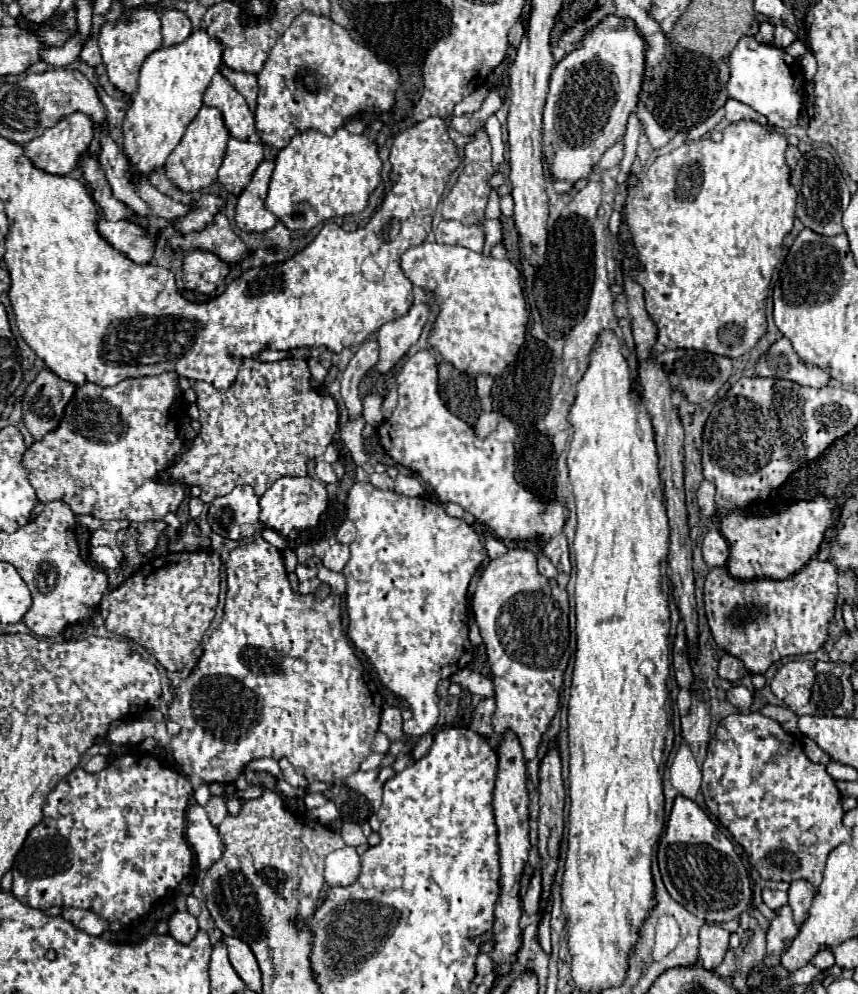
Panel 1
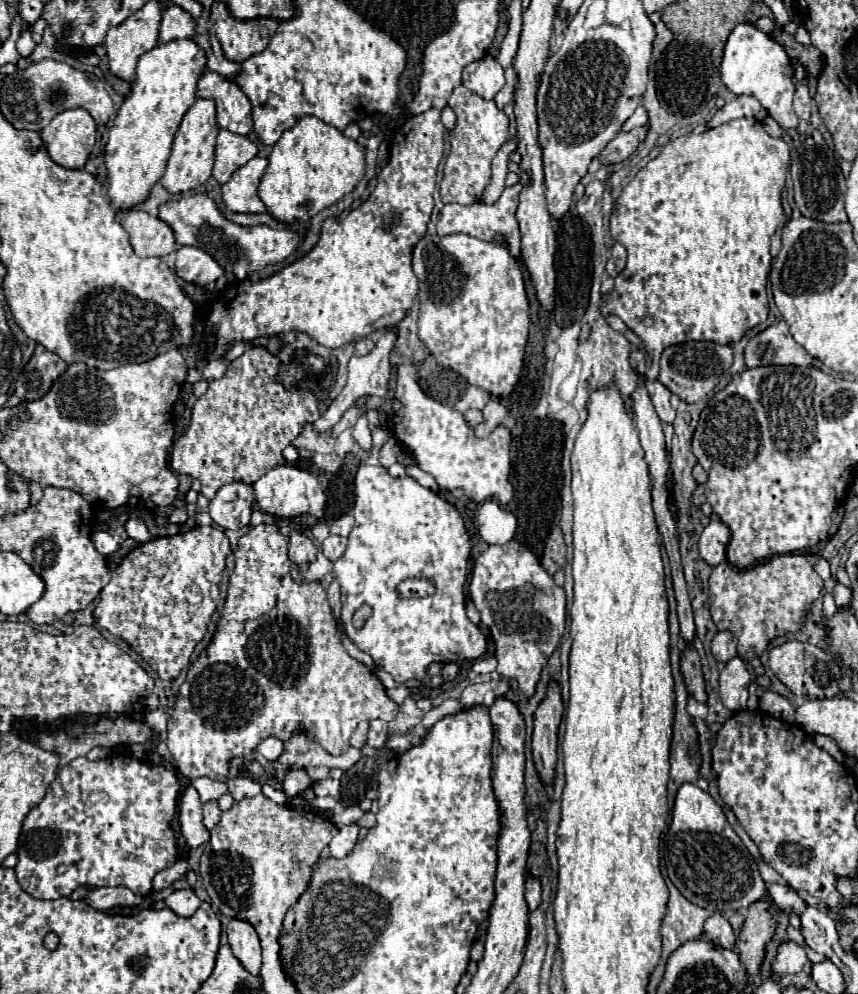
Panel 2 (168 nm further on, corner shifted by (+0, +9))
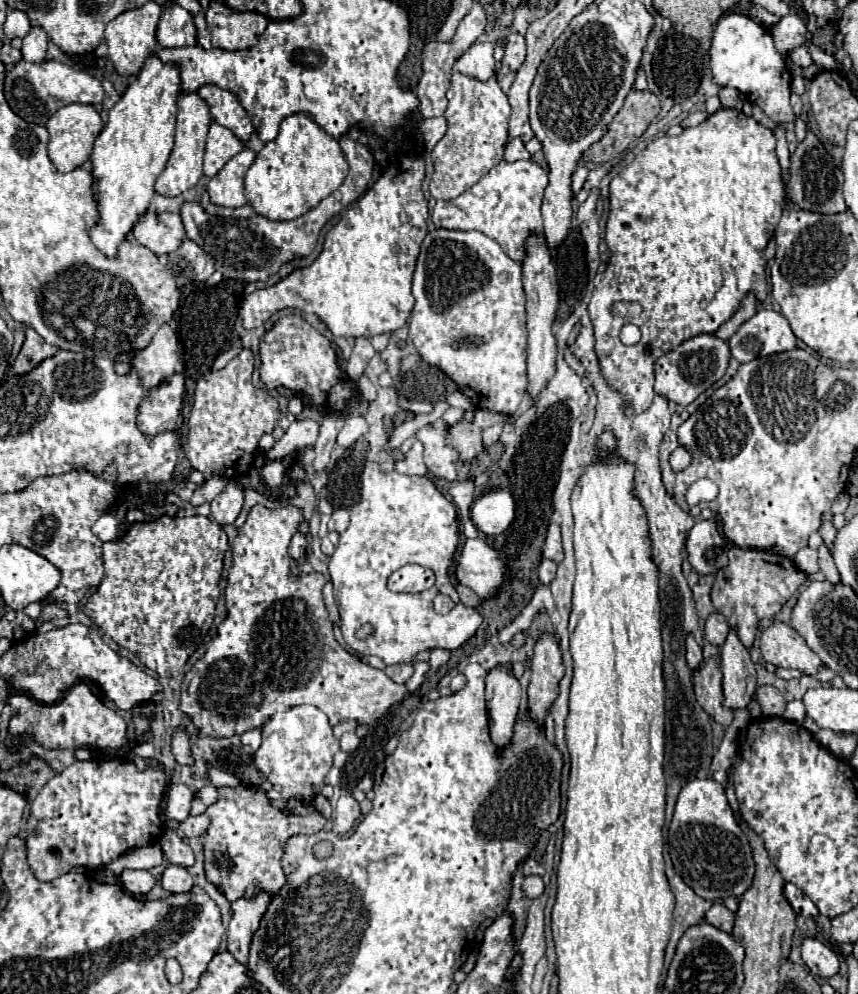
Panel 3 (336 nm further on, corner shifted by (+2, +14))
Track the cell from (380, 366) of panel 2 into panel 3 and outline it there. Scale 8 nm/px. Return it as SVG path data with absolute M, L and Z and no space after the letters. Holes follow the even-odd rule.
M306 418L306 420L292 422L290 428L286 430L284 438L278 440L272 450L266 452L266 458L268 460L280 460L280 458L292 454L294 450L312 446L316 442L316 438L318 438L318 430L320 430L320 424L316 420Z

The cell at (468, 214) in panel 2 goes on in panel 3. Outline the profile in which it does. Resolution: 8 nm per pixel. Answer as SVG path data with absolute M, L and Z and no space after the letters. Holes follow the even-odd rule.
M518 160L514 164L500 162L494 166L478 184L468 188L454 200L438 200L432 210L432 222L436 228L450 230L478 230L488 238L496 240L502 250L516 262L524 258L524 240L530 232L542 232L542 214L540 204L544 188L548 184L548 172L530 162Z

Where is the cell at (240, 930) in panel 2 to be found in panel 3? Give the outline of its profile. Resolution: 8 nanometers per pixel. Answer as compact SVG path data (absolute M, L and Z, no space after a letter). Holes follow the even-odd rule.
M266 894L256 896L254 900L242 898L232 902L232 918L228 924L228 952L240 964L248 964L252 936L260 928L268 904L270 904L270 896Z

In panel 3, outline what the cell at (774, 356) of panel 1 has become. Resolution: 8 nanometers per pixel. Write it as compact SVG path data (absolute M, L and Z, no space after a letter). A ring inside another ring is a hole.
M760 310L738 328L728 344L738 362L750 362L758 356L794 350L796 336L782 314L774 310Z

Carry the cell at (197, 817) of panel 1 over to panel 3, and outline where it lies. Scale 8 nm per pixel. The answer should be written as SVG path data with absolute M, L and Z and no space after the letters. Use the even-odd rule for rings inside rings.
M172 784L168 790L168 802L164 814L174 822L184 822L190 816L194 792L186 784Z

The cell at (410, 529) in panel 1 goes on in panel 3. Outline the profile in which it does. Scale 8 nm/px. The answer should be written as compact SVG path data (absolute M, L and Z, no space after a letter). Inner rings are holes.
M366 462L360 476L360 502L350 506L350 526L340 534L338 548L330 556L330 578L346 644L358 654L378 656L386 666L394 666L414 664L416 654L424 650L456 650L476 636L482 616L474 608L460 604L450 580L458 538L456 506L436 490L430 478L406 476L396 470L382 472L376 462ZM406 564L420 564L434 570L434 588L418 594L390 592L386 588L388 576ZM436 594L448 594L456 606L448 614L438 614L432 608ZM362 624L372 624L374 632L358 640L356 630Z

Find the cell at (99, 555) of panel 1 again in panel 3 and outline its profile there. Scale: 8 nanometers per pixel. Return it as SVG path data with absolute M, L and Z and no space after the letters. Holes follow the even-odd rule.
M104 514L98 518L98 522L92 526L92 532L102 540L102 542L114 542L118 538L118 522L112 514Z

